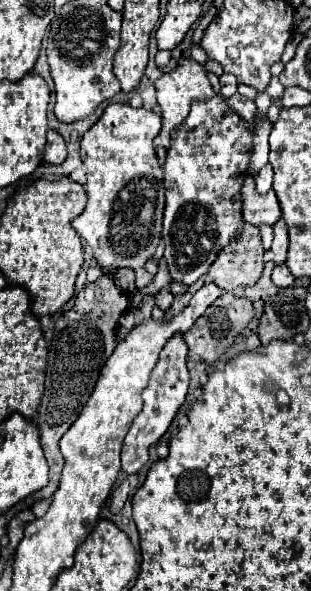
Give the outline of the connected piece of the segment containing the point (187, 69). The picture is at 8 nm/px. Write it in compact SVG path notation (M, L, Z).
M180 58L178 66L172 72L166 72L156 80L156 98L158 98L160 112L162 112L162 130L154 138L154 146L166 148L166 144L170 144L172 130L178 126L178 122L182 122L188 116L190 100L194 100L194 98L204 100L210 96L214 96L214 90L210 86L208 76L206 76L206 68L202 64L198 64L194 58Z

